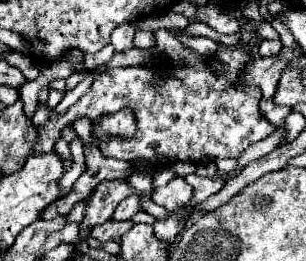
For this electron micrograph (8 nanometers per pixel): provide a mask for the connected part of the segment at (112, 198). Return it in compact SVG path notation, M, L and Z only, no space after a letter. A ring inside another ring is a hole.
M124 180L102 182L102 184L96 188L94 196L88 200L84 220L78 224L78 228L80 228L80 240L82 242L88 240L88 236L90 236L94 226L104 224L106 220L112 218L114 208L116 208L118 202L122 202L130 194L136 194ZM102 184L108 184L108 186L102 186ZM84 226L92 226L92 228L84 228Z

